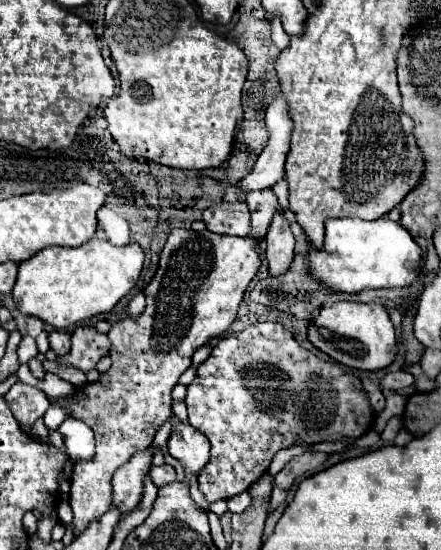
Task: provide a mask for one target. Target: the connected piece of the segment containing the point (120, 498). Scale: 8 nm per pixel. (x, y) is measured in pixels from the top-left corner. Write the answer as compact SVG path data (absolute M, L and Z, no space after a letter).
M145 449L141 453L135 453L131 461L121 465L121 469L117 469L117 473L113 475L113 507L117 507L121 513L129 513L139 505L143 493L143 477L149 467L151 455Z

